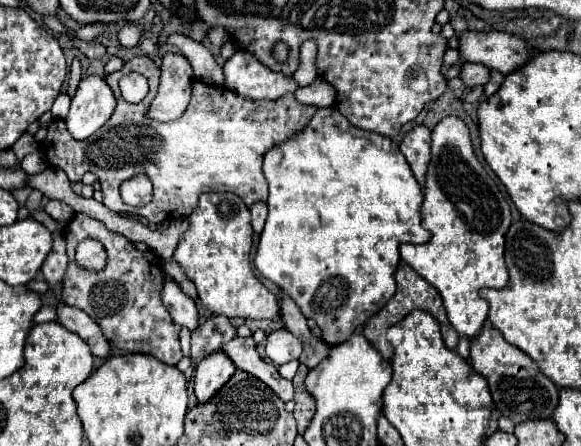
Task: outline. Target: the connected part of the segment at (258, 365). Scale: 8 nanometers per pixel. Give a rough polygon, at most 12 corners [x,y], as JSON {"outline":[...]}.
{"outline":[[233,338],[221,350],[231,362],[265,382],[283,402],[293,384],[265,362],[253,338]]}

